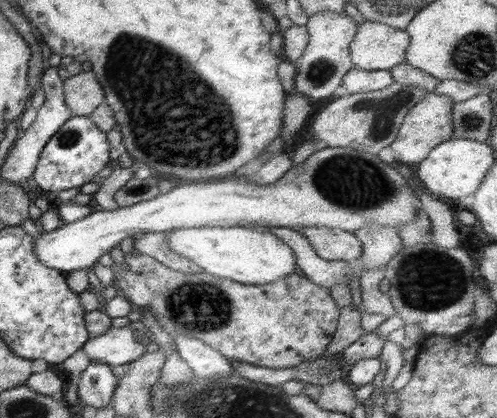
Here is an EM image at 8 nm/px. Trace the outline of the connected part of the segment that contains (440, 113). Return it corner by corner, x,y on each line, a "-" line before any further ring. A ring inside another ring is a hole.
427,93
421,101
417,102
404,116
400,124
399,132
395,140
389,145
393,151
395,162
403,164
417,164
421,162
431,148
435,148
440,142
452,138
453,122
451,109
453,100
448,96

